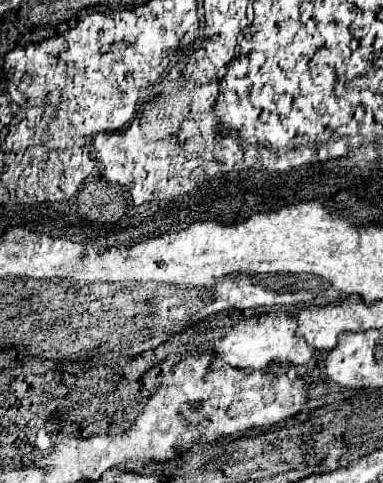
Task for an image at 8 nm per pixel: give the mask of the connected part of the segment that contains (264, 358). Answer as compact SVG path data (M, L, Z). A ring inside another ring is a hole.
M268 313L240 319L214 347L216 361L212 369L232 365L238 369L266 369L272 361L290 361L294 365L304 365L314 357L314 349L304 343L302 337L294 335L296 321L286 313Z

